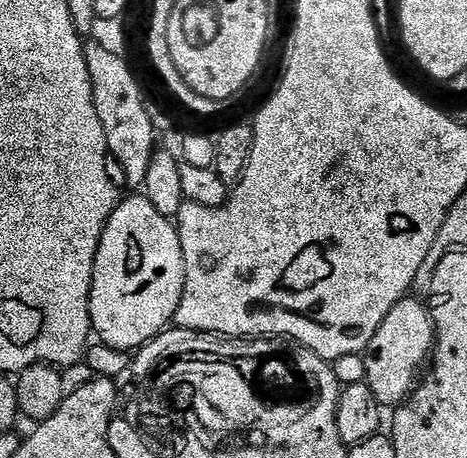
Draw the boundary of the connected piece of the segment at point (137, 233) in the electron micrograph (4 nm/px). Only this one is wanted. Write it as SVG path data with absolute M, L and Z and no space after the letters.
M123 197L102 229L92 272L90 325L97 341L123 352L141 350L173 323L185 283L184 252L180 248L177 225L169 217L161 215L146 197Z

